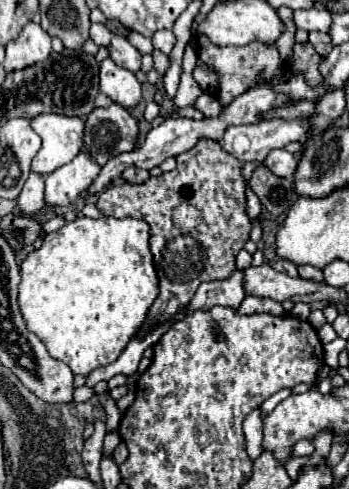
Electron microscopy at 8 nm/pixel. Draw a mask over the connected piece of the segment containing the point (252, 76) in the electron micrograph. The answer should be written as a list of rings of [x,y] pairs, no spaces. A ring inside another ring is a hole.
[[[199,35],[197,37],[197,57],[207,63],[219,77],[219,91],[217,91],[217,101],[225,107],[229,105],[235,97],[245,93],[251,85],[263,79],[279,77],[283,73],[283,61],[278,49],[273,46],[265,45],[259,41],[253,41],[245,46],[224,46],[217,47],[209,41],[209,37]]]

